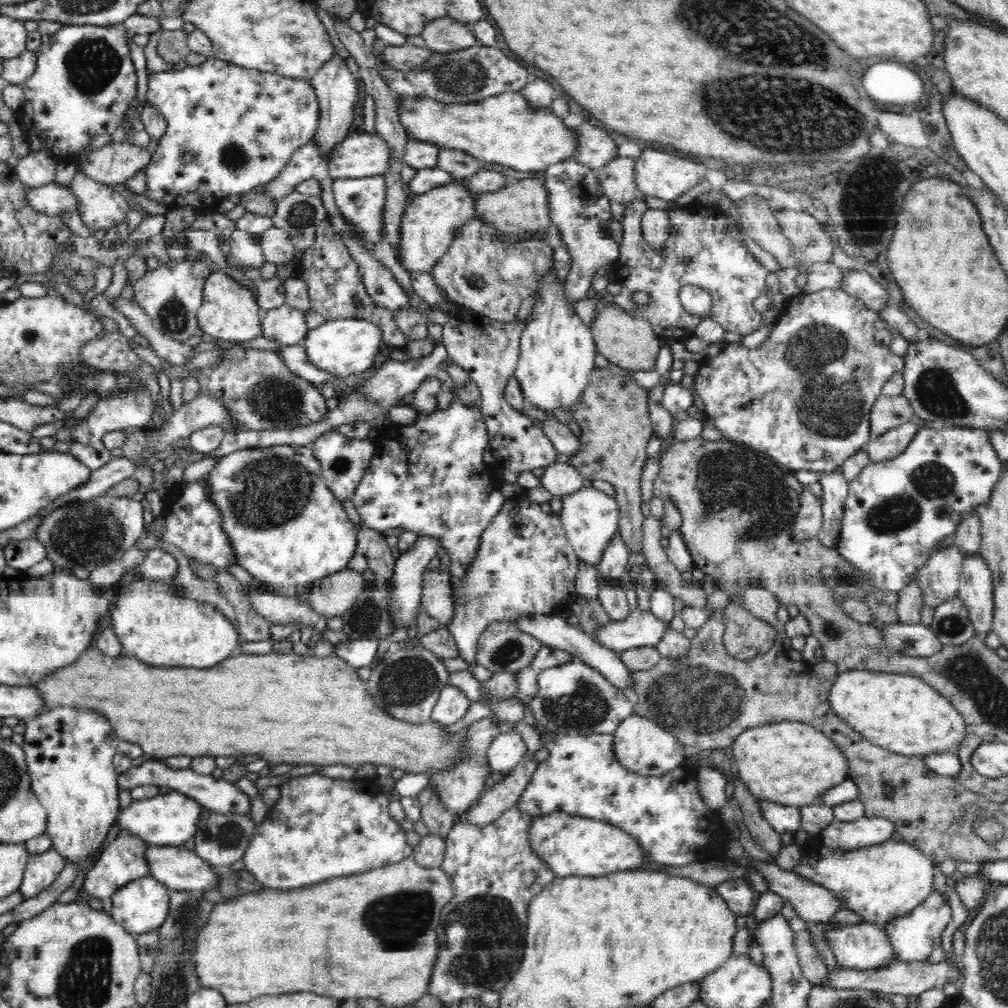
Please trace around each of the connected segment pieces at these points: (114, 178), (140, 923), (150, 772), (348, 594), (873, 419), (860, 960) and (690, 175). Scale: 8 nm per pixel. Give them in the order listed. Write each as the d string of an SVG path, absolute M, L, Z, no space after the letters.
M114 142L102 148L90 150L84 158L77 158L72 162L77 166L79 161L80 169L78 169L78 172L84 173L88 178L92 178L92 181L113 186L125 184L129 178L134 177L140 170L145 169L150 164L151 156L148 148L141 145Z
M152 876L137 878L121 886L110 898L112 908L108 912L111 917L120 923L129 933L139 935L154 931L164 924L170 912L168 888Z
M148 759L138 768L130 768L124 774L118 775L119 790L132 790L138 785L148 786L152 784L157 787L167 787L176 790L197 800L205 809L220 814L249 814L250 799L243 791L235 786L235 783L228 782L224 778L214 779L212 775L198 774L190 769L172 769L165 763Z
M344 569L316 580L306 594L312 608L326 618L342 617L364 590L364 575Z
M903 395L898 396L880 396L875 405L872 407L870 415L870 435L872 439L886 434L888 430L897 428L905 422L915 420L913 416L912 405L904 398Z
M866 920L850 926L828 925L826 942L828 942L828 946L830 946L830 950L834 953L840 967L856 970L879 969L888 966L892 961L896 961L893 960L892 945L882 925Z
M644 144L643 152L635 163L635 186L646 196L654 196L656 198L673 201L676 200L676 198L680 198L682 194L688 192L704 180L706 171L707 168L702 164L701 159L686 160L686 158L677 156L672 150L667 152L667 150L664 150L662 147Z

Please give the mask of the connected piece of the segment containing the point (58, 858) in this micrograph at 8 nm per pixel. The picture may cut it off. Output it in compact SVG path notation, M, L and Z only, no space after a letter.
M56 849L44 853L31 853L19 891L30 899L46 890L60 874L66 861Z

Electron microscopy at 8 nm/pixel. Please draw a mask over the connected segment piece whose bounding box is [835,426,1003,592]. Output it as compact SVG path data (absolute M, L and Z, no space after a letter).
M943 427L939 431L935 431L930 428L922 428L916 436L910 441L910 444L908 444L907 448L904 449L898 456L895 456L894 458L870 463L868 466L865 466L859 473L858 476L854 480L849 481L848 485L848 494L846 497L846 500L844 501L844 516L842 517L842 526L841 526L841 534L838 542L836 543L835 549L837 550L837 553L840 554L841 557L844 557L848 562L852 563L854 566L858 567L859 572L865 573L866 575L869 575L871 578L871 582L874 584L876 588L880 589L886 589L889 591L901 591L910 581L916 580L916 577L914 577L914 574L916 574L917 570L921 568L921 566L938 550L942 550L942 548L935 548L937 545L937 542L946 536L950 536L951 534L954 534L955 530L958 528L960 521L963 519L963 516L968 511L976 511L980 506L986 505L988 502L988 499L990 498L990 495L992 494L992 491L994 490L994 487L999 480L1000 480L1000 472L1002 472L1002 461L1000 460L1000 457L998 456L998 453L996 452L996 449L991 445L991 442L989 441L989 432L984 429L972 429L968 427Z

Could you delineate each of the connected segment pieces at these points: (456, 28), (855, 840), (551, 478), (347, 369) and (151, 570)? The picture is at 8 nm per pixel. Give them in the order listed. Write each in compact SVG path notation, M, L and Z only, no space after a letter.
M448 17L429 20L420 35L434 53L449 53L478 44L469 24Z
M864 815L852 822L832 821L821 833L821 844L828 848L858 850L890 839L895 824L887 818Z
M552 463L545 468L543 475L539 478L540 485L549 490L554 496L564 496L582 487L583 476L580 471L567 463Z
M336 318L336 320L326 320L317 328L308 330L302 344L306 347L308 359L314 365L338 377L358 375L368 370L374 364L374 358L384 342L382 331L376 323L359 318Z
M160 548L150 549L140 566L125 574L125 582L131 576L135 576L138 579L152 579L153 581L156 581L158 578L171 579L177 573L177 570L178 562L168 551Z

